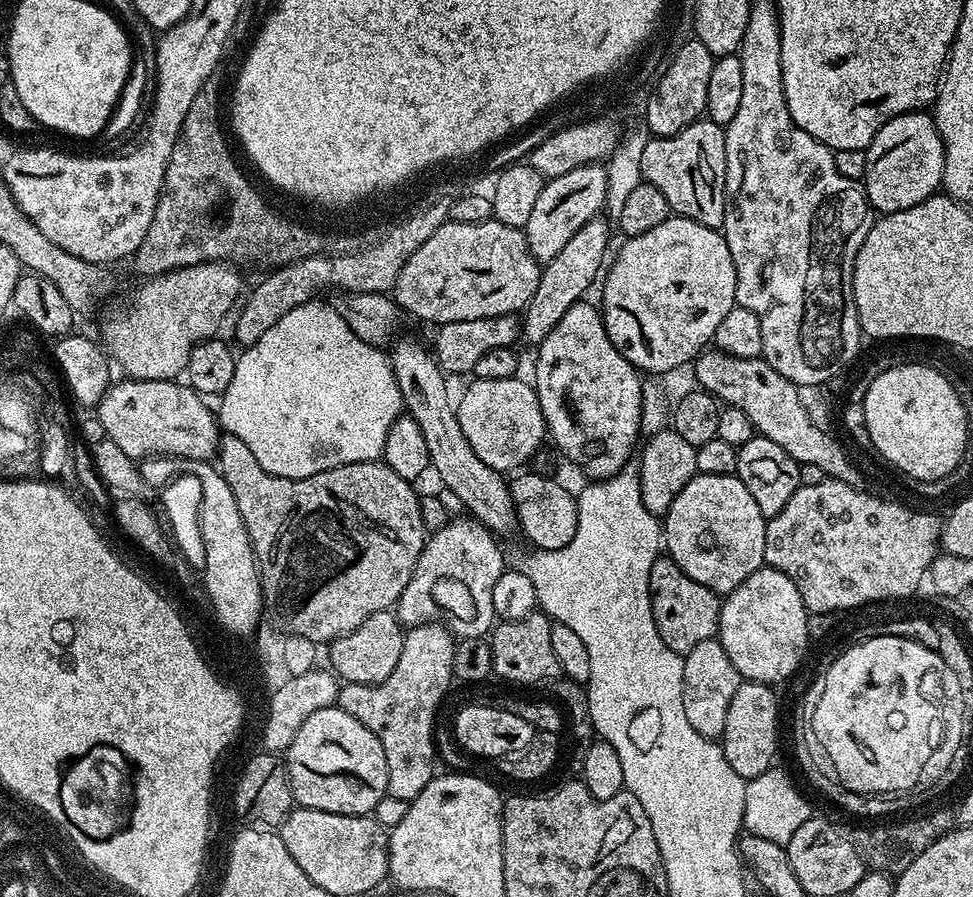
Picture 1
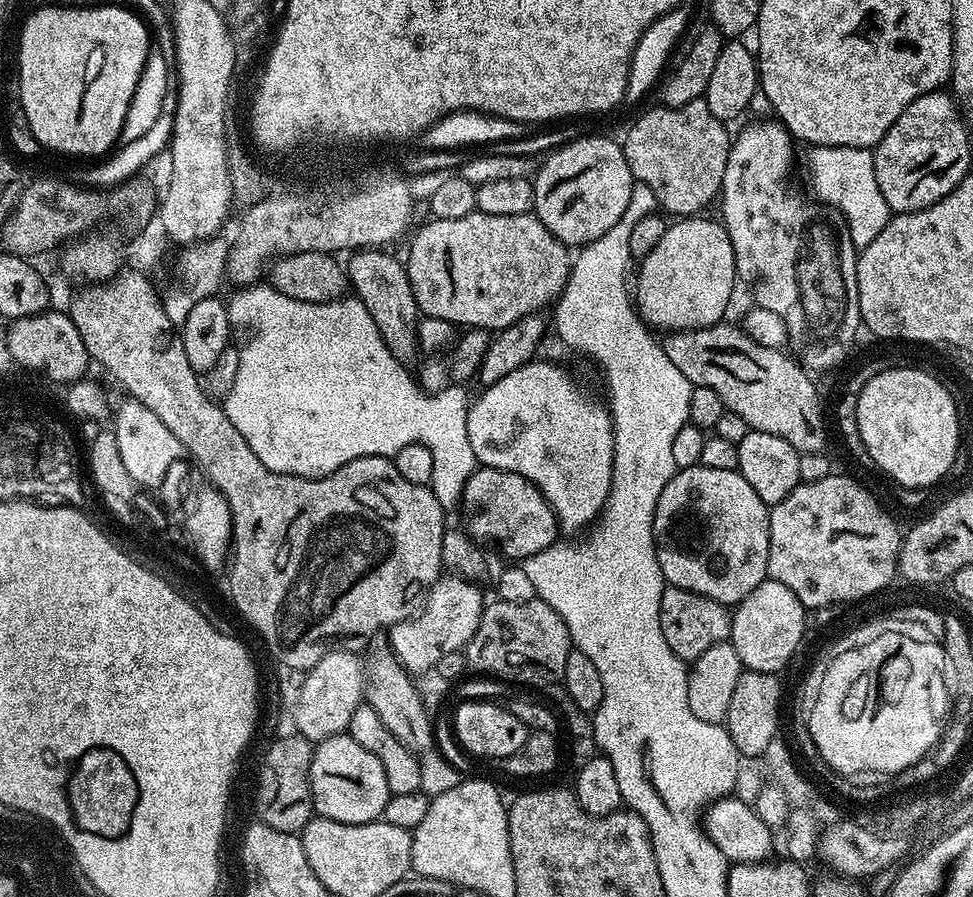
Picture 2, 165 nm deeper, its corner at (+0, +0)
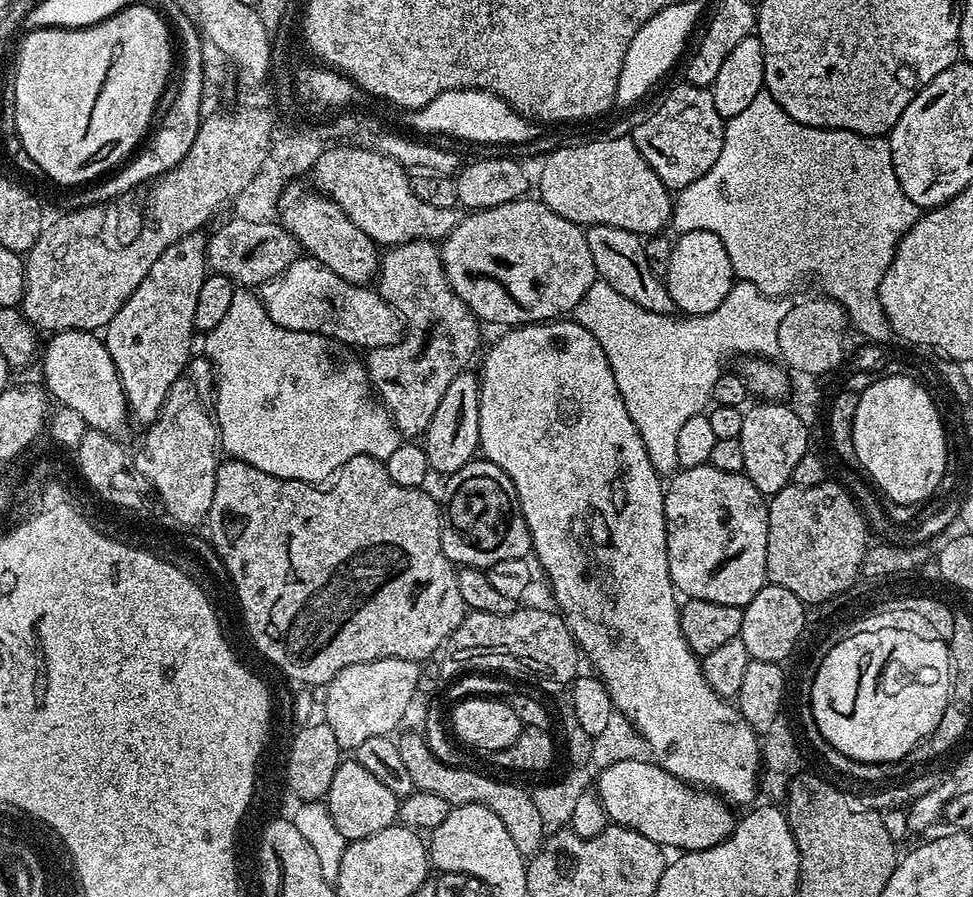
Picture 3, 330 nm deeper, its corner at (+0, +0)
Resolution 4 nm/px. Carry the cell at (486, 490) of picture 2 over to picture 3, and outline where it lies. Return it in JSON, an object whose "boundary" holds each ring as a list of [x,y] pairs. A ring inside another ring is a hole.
{"boundary":[[[477,458],[447,477],[442,496],[442,550],[453,565],[486,570],[506,558],[525,558],[532,552],[532,535],[522,514],[514,482],[494,462]]]}

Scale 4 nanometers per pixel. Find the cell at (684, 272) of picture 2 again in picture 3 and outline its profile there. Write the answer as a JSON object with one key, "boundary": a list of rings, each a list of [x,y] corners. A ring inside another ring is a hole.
{"boundary":[[[710,230],[679,233],[672,246],[666,283],[670,298],[683,315],[701,316],[710,314],[710,310],[718,310],[722,298],[730,294],[734,283],[730,258],[726,246],[722,246],[722,238],[710,234]]]}

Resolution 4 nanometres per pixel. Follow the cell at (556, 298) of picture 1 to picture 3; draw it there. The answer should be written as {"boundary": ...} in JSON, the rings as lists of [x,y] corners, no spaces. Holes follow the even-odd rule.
{"boundary":[[[465,370],[450,382],[430,426],[422,433],[429,469],[441,478],[453,476],[462,466],[477,459],[480,452],[480,377],[475,371]]]}

